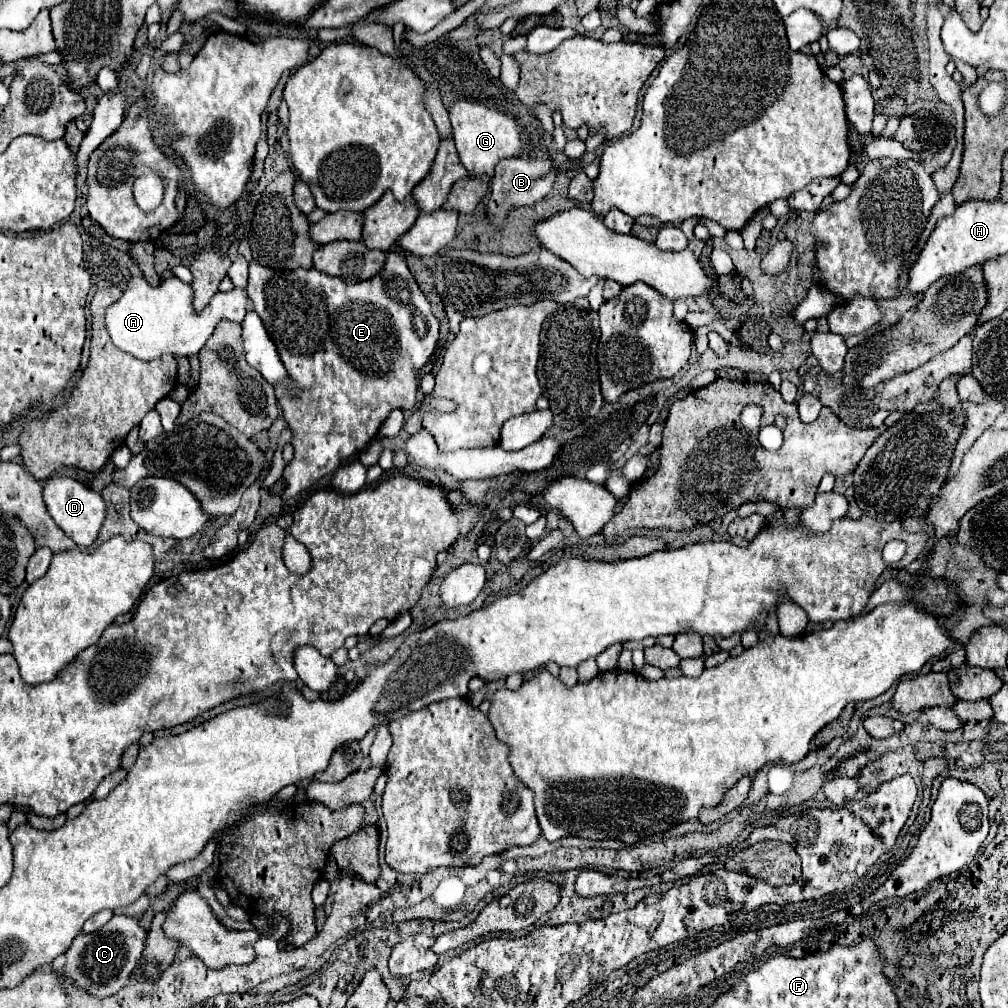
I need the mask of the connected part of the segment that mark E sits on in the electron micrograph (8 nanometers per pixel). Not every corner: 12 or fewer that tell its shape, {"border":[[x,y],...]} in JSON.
{"border":[[400,248],[356,284],[252,262],[292,498],[414,410],[438,320]]}

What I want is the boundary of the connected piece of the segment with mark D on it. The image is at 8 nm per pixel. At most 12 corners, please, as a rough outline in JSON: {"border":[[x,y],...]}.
{"border":[[74,478],[44,486],[50,516],[82,548],[106,518],[102,494]]}

